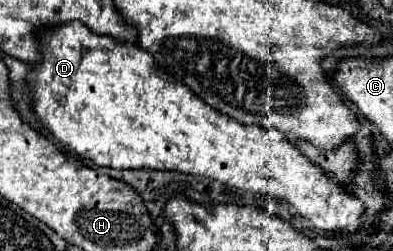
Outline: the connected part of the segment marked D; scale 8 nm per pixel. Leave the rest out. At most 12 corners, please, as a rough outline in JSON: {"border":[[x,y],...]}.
{"border":[[43,34],[35,114],[97,166],[365,204],[275,128],[235,122],[139,46]]}

